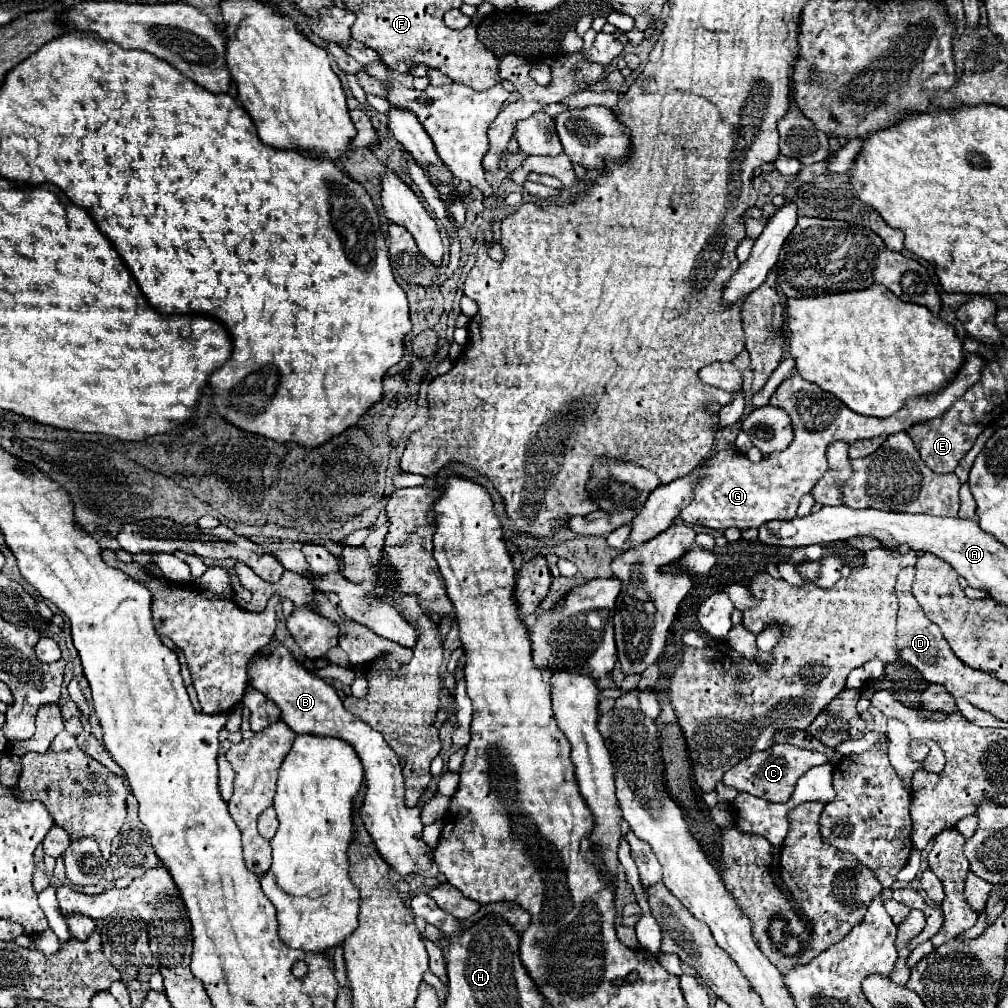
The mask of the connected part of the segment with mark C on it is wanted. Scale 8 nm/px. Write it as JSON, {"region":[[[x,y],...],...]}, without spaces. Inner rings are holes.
{"region":[[[772,745],[764,751],[756,751],[752,753],[748,759],[740,761],[738,765],[734,765],[730,771],[724,773],[724,783],[738,789],[738,791],[746,791],[752,793],[756,797],[762,797],[766,801],[788,801],[788,797],[794,791],[796,781],[814,765],[824,765],[828,759],[822,753],[816,751],[806,751],[800,749],[796,745]]]}

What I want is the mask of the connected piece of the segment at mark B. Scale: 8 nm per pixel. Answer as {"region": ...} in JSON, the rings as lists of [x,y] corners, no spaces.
{"region":[[[282,643],[276,645],[272,655],[254,659],[250,669],[250,681],[258,691],[262,691],[268,699],[272,699],[280,707],[282,721],[294,733],[338,737],[354,747],[356,755],[364,765],[364,785],[366,785],[360,817],[378,853],[400,877],[428,871],[432,867],[434,851],[422,841],[424,825],[420,821],[420,801],[416,807],[408,807],[404,803],[402,767],[398,763],[398,755],[388,747],[384,737],[376,729],[360,721],[356,715],[346,711],[336,689],[326,681],[322,681],[320,677],[306,671]]]}

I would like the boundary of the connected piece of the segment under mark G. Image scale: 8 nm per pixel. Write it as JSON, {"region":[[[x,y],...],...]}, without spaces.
{"region":[[[970,355],[960,367],[960,373],[956,373],[956,377],[940,393],[936,393],[936,397],[912,397],[912,401],[908,401],[908,405],[904,405],[900,413],[894,413],[894,417],[886,419],[852,413],[852,409],[844,407],[844,403],[832,397],[832,393],[824,393],[820,387],[810,385],[810,381],[804,381],[798,373],[790,375],[780,383],[770,399],[770,405],[784,409],[792,419],[794,441],[790,443],[790,447],[766,455],[760,463],[752,463],[744,453],[738,453],[736,449],[714,453],[700,473],[700,479],[692,491],[694,495],[690,505],[680,513],[682,521],[726,531],[730,527],[760,527],[774,519],[794,519],[800,499],[810,493],[816,481],[826,473],[826,447],[830,443],[852,443],[858,439],[874,439],[878,435],[894,435],[908,431],[914,423],[924,423],[928,419],[940,417],[958,397],[964,395],[968,387],[972,387],[980,379],[982,367],[984,359],[980,355]]]}

